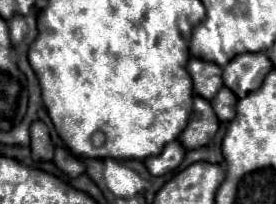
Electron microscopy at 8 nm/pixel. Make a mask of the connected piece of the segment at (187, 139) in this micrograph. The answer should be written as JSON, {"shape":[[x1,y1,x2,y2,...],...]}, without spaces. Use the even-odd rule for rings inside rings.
{"shape":[[197,95,193,99,193,115,189,119,187,129,179,135,179,141,183,143,185,149,197,149,207,145,217,133,217,129,219,129,219,119,215,117,211,103]]}

